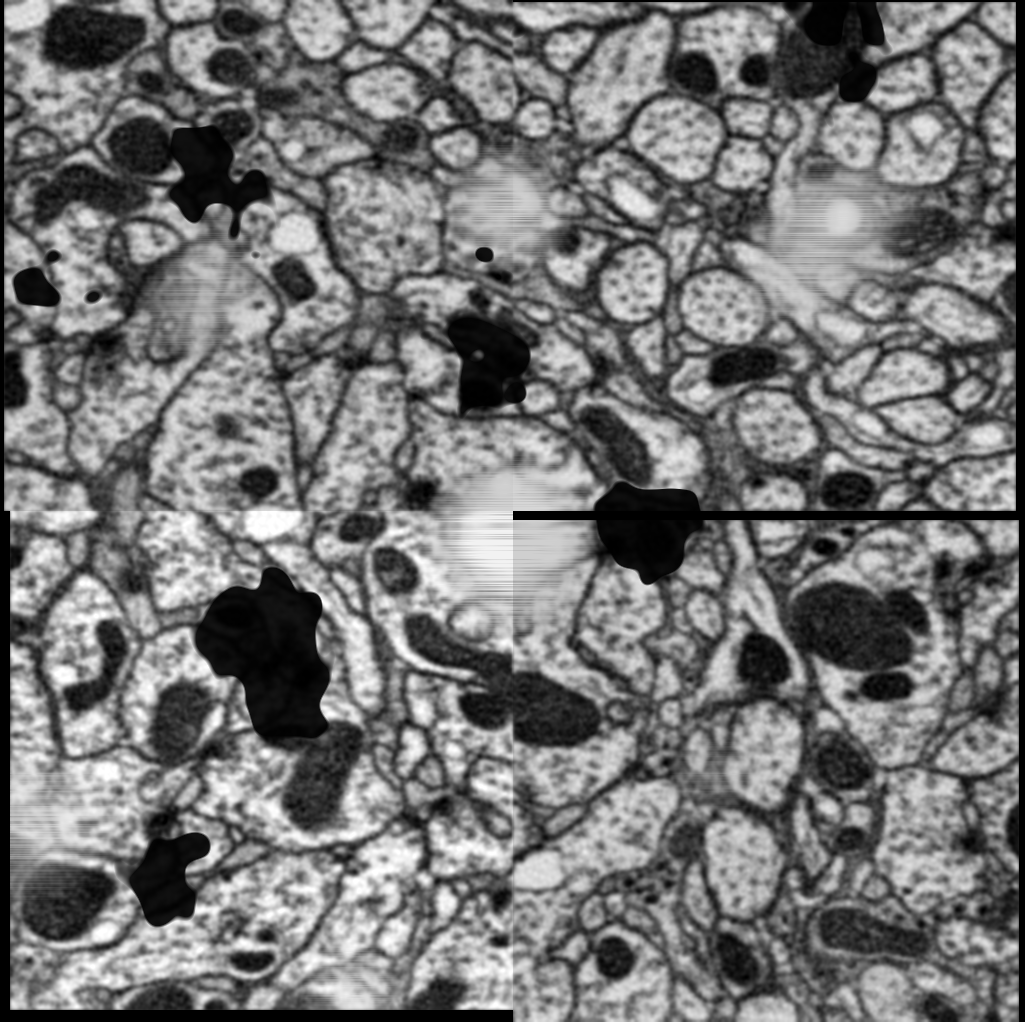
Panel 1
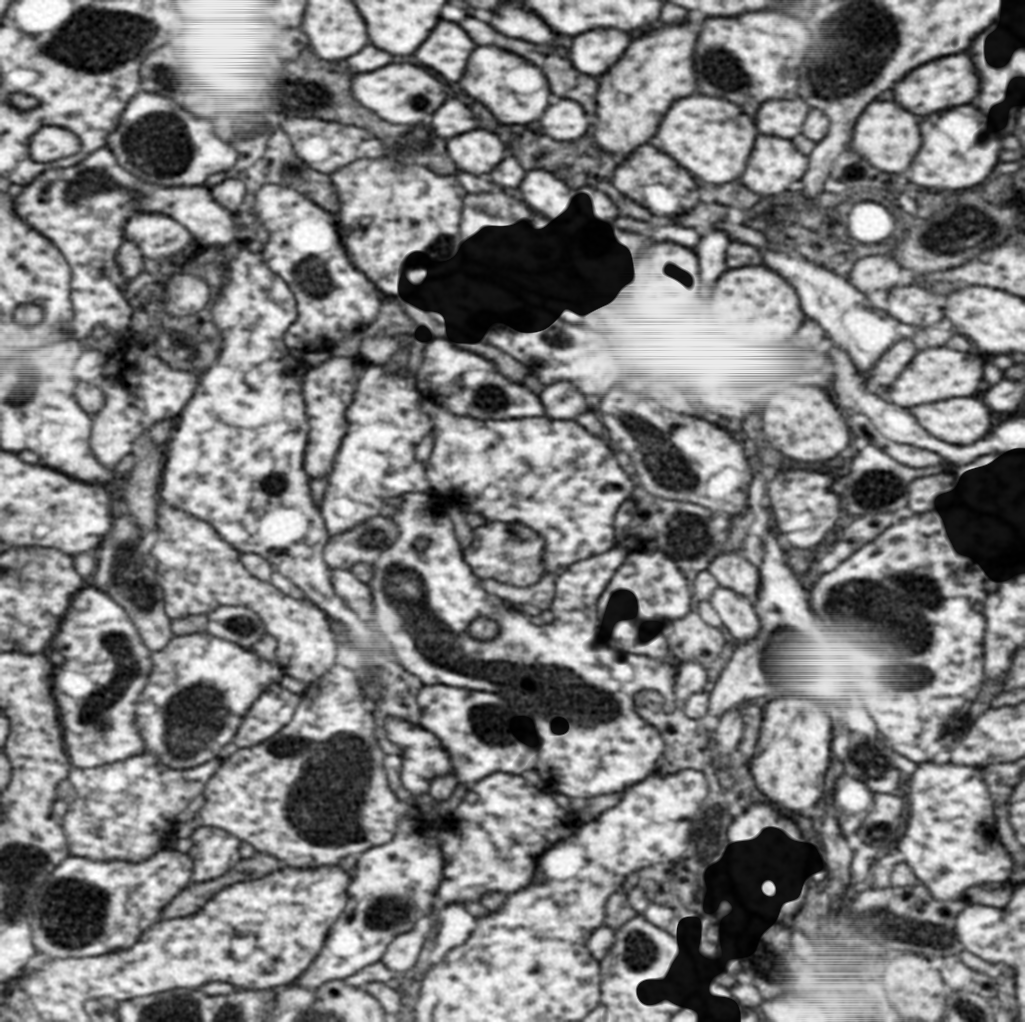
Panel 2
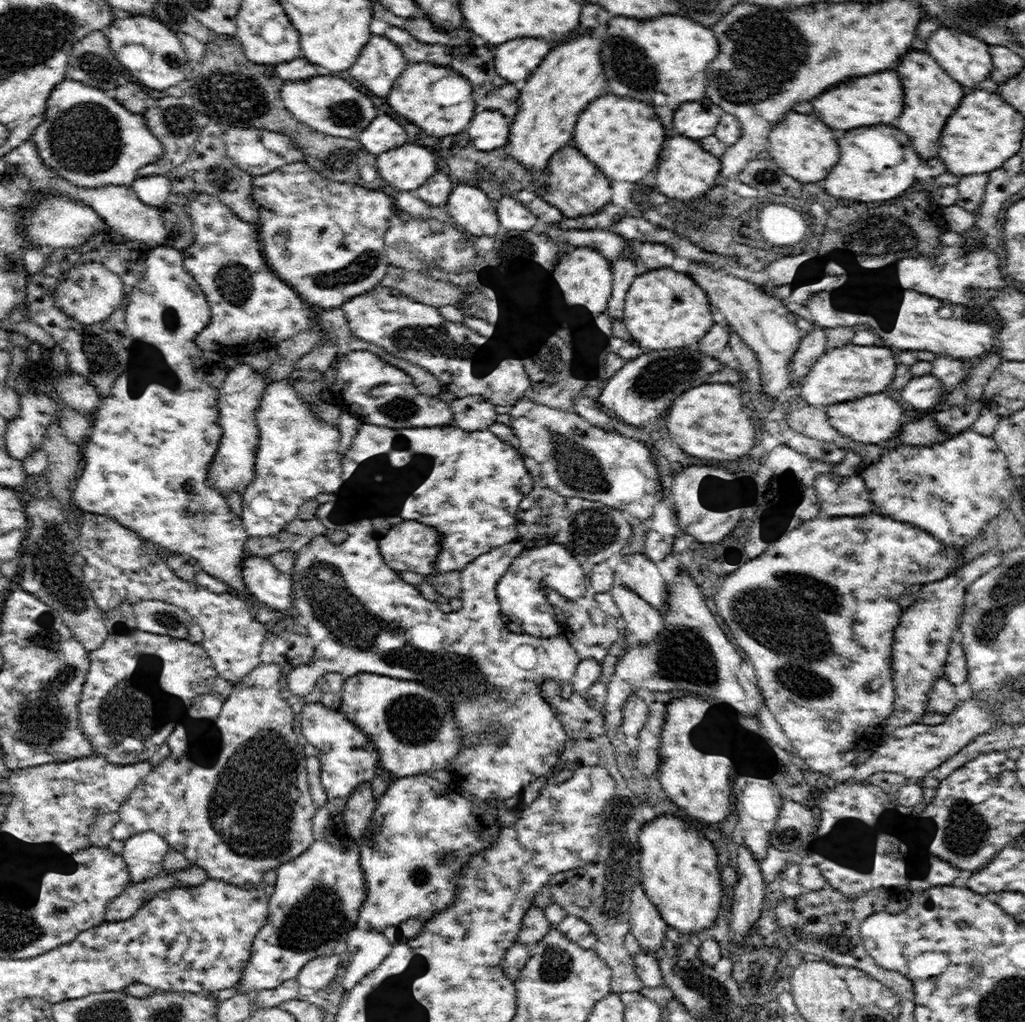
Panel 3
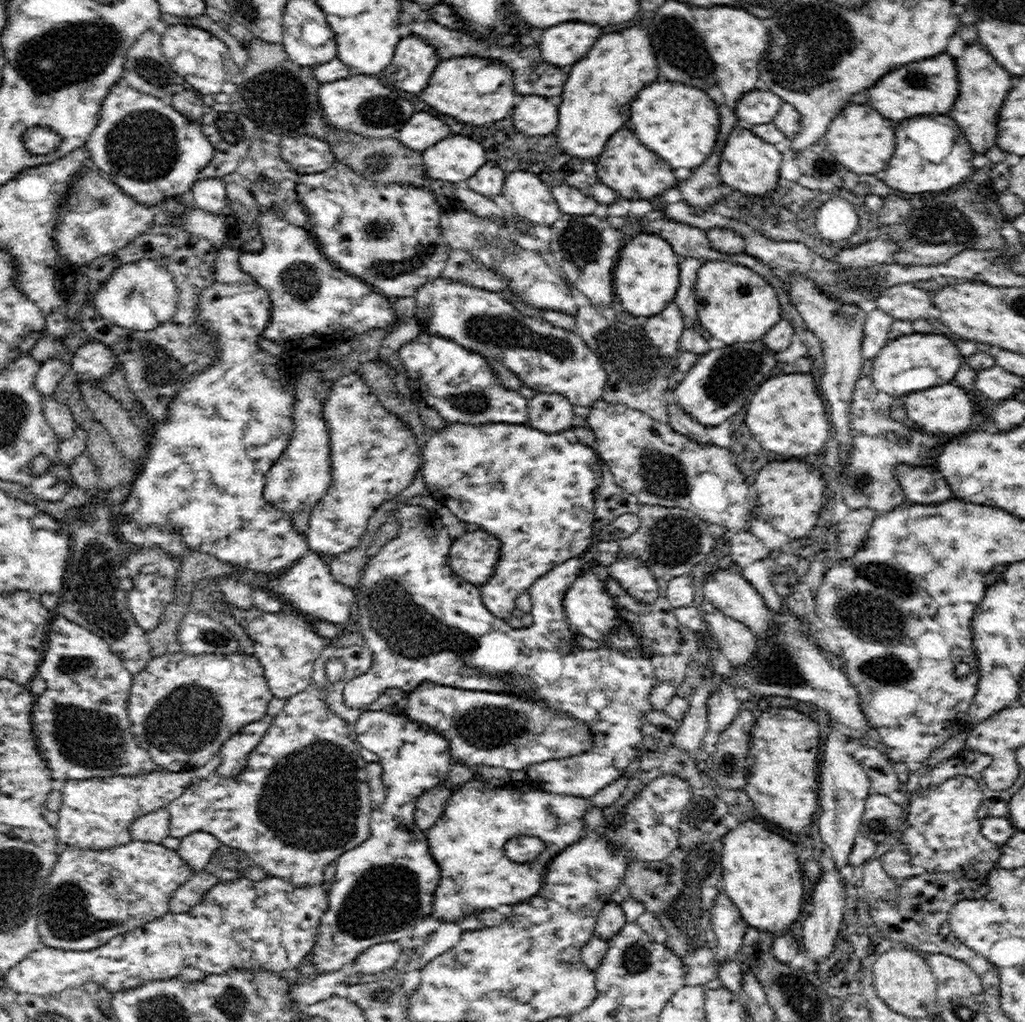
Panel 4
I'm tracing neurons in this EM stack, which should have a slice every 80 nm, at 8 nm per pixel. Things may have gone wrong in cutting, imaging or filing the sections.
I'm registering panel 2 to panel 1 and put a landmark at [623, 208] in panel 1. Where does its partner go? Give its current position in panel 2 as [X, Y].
[655, 206]

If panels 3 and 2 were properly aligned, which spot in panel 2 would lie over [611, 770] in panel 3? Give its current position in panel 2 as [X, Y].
[704, 775]

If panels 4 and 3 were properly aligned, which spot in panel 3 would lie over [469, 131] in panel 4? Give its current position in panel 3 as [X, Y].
[424, 143]

